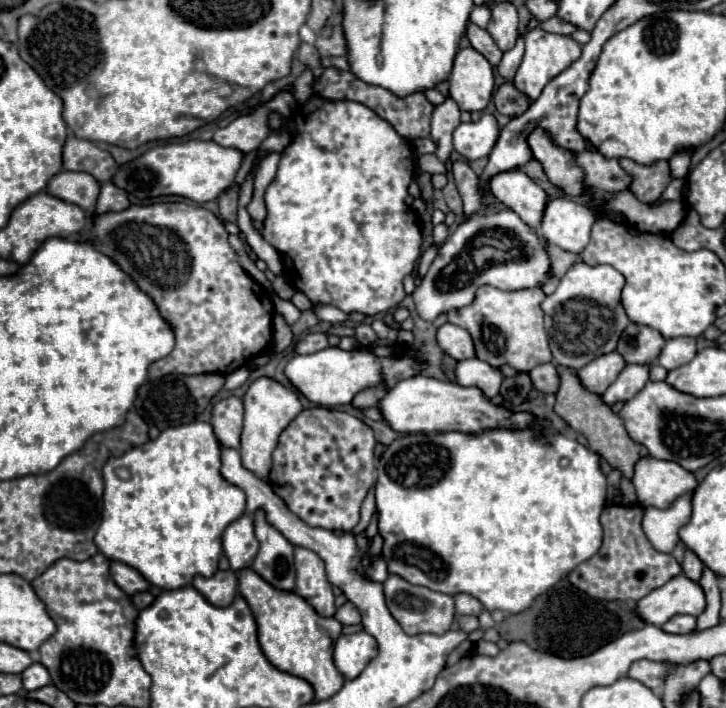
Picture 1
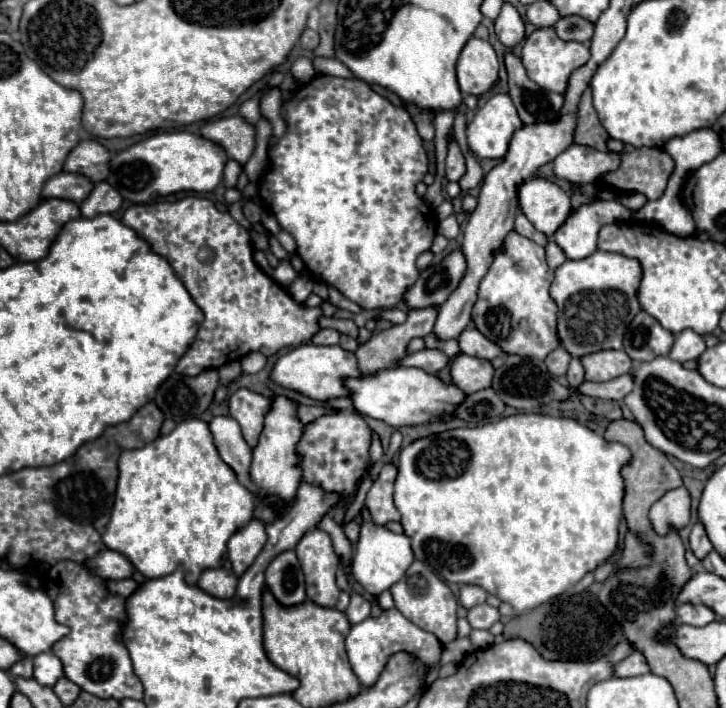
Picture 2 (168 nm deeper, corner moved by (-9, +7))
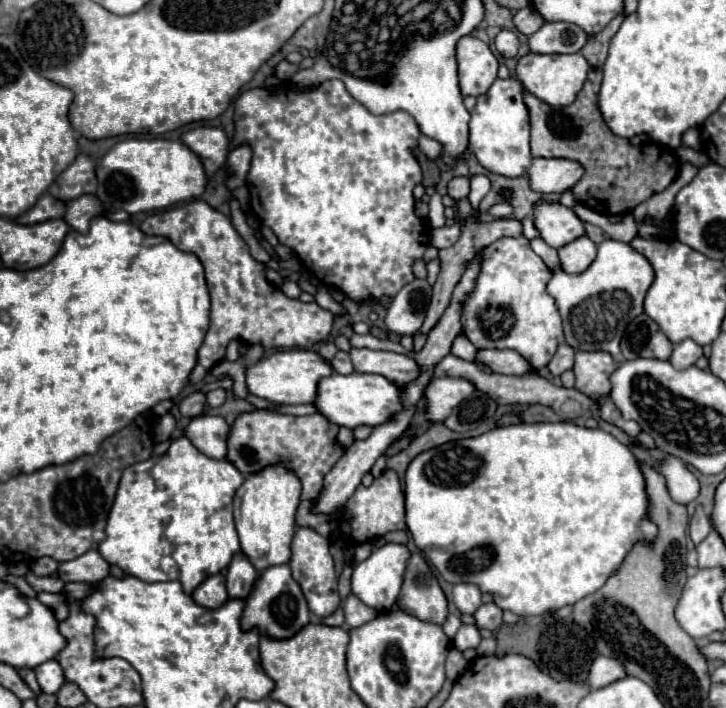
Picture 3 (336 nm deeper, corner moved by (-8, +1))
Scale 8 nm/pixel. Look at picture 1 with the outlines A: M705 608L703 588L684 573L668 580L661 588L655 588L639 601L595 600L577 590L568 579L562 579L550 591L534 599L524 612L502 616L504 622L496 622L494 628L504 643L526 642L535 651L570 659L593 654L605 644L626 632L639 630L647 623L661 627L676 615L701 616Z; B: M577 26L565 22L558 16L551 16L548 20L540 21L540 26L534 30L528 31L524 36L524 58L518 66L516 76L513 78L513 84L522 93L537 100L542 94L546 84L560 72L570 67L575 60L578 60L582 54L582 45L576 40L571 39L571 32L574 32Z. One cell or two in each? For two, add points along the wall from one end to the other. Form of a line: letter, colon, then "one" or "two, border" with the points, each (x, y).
A: two, border (637, 601), (637, 613), (647, 622)
B: two, border (538, 27), (546, 31), (568, 35)

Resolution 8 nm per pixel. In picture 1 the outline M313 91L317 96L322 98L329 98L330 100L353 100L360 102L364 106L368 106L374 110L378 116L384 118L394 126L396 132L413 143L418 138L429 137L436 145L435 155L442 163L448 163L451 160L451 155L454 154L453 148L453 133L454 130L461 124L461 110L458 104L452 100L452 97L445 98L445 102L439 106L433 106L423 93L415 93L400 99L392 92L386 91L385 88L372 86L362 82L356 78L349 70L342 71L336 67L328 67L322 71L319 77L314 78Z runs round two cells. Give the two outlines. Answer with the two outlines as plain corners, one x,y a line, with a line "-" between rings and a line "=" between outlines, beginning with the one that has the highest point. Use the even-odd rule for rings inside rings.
328,67
322,71
319,77
314,78
313,91
317,96
322,98
329,98
330,100
353,100
354,102
360,102
364,106
368,106
371,110
374,110
378,116
384,118
394,126
396,132
409,140
409,143
413,143
418,138
426,138
430,136
431,131
431,118
435,110
435,106
431,104
423,93
415,93
406,97
406,99
400,99
392,92
386,91
385,88
378,86
372,86
362,82
359,78
356,78
349,70
342,71
336,67
=
452,97
445,98
445,102
435,106
431,118
429,138
436,145
435,155
442,163
448,163
454,154
453,133
461,124
461,110

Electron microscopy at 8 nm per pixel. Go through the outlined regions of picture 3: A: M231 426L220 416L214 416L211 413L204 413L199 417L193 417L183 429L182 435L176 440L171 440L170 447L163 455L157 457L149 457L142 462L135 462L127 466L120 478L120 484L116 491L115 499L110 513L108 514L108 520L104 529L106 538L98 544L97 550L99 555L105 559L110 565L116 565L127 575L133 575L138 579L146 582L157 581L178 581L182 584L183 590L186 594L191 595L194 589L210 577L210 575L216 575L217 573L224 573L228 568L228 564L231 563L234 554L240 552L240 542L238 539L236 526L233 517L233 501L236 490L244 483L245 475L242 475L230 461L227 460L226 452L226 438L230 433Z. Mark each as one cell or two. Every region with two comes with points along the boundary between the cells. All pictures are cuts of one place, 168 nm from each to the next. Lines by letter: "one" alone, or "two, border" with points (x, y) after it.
A: two, border (181, 436), (184, 435), (203, 454), (226, 460)

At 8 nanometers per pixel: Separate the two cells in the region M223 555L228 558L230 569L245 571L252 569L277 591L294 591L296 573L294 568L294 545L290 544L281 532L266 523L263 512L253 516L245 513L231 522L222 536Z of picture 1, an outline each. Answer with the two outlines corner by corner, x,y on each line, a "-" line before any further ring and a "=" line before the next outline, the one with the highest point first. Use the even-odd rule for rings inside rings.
263,512
254,514
254,526
259,550
251,569
275,590
294,591
294,545
271,524
266,523
=
245,513
235,522
231,522
222,536
223,555
228,558
230,569
245,571
251,569
259,550
255,536
254,517

